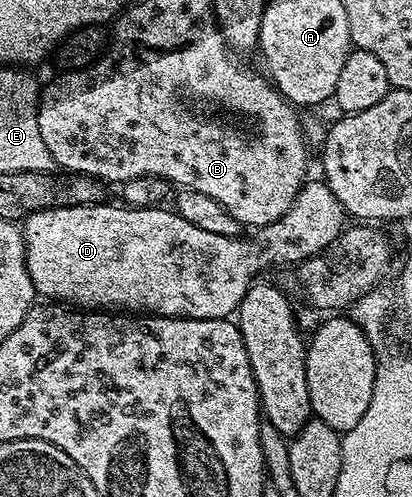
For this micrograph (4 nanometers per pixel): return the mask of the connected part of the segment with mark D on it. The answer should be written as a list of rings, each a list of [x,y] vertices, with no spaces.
[[[308,180],[301,187],[299,194],[296,195],[291,209],[284,214],[283,218],[276,219],[273,223],[260,228],[252,235],[253,243],[246,237],[230,237],[219,233],[207,233],[207,229],[195,229],[195,225],[183,221],[176,210],[169,209],[164,211],[164,206],[156,207],[127,207],[116,205],[112,207],[112,202],[93,203],[89,207],[48,207],[42,211],[32,211],[23,220],[23,230],[25,233],[25,260],[27,261],[27,273],[31,273],[33,287],[38,296],[44,297],[49,301],[60,301],[65,305],[72,305],[77,309],[112,309],[117,313],[148,313],[150,315],[166,315],[168,319],[228,319],[241,306],[243,297],[253,286],[257,275],[261,271],[273,265],[299,265],[303,260],[310,259],[321,251],[325,251],[330,244],[334,243],[338,236],[343,232],[347,216],[342,206],[339,205],[338,198],[331,193],[331,189],[324,183],[324,180]]]

